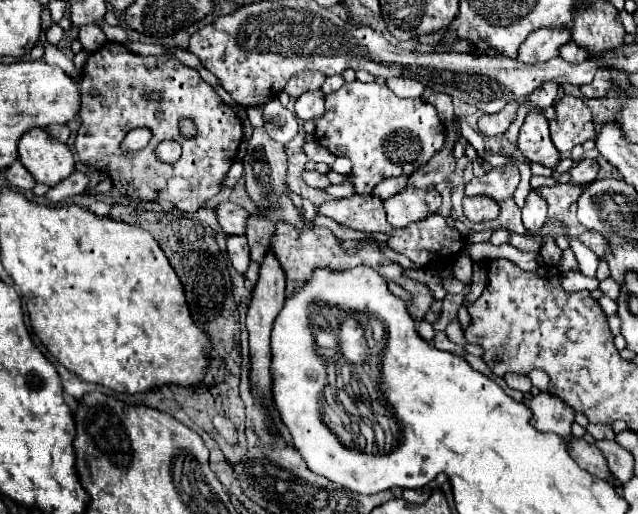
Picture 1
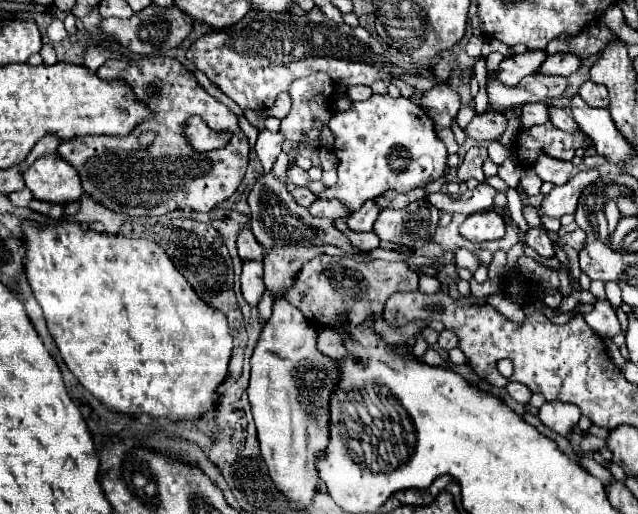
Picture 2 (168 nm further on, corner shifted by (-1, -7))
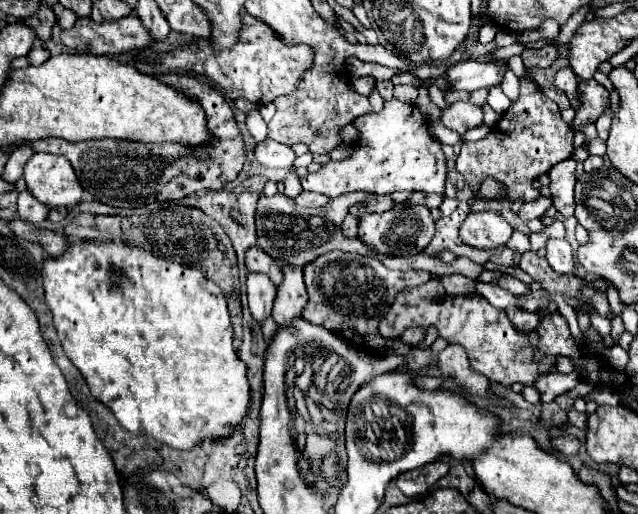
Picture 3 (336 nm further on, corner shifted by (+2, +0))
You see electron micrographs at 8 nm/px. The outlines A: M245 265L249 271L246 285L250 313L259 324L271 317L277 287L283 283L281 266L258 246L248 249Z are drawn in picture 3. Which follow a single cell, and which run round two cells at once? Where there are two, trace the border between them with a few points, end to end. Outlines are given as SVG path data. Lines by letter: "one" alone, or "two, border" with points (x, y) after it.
A: two, border (249, 272), (264, 273), (276, 287)

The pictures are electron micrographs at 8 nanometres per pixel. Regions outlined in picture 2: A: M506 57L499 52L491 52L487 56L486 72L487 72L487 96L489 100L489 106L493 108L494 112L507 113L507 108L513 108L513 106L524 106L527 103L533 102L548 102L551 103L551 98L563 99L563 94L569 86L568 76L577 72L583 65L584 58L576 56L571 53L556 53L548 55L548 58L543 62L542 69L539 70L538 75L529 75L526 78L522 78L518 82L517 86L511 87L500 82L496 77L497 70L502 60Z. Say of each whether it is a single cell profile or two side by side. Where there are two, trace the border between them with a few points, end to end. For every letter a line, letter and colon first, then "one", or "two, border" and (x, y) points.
A: two, border (539, 73), (564, 75), (567, 77)

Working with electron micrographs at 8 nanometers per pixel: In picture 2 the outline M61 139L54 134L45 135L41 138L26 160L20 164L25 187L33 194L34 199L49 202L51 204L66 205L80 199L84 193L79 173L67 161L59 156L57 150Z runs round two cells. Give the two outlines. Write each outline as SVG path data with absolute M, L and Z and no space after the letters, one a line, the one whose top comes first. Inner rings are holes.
M54 134L45 135L44 138L41 138L33 149L31 153L28 154L26 160L20 164L21 171L24 171L28 166L31 166L32 161L35 161L36 158L44 156L44 154L55 154L61 144L61 139Z
M58 153L44 154L22 171L25 187L34 199L66 205L84 193L79 173Z

